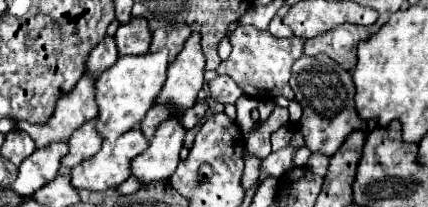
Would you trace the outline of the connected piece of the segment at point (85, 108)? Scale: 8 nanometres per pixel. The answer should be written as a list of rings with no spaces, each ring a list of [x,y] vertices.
[[[86,73],[74,87],[72,93],[58,99],[56,111],[46,121],[46,125],[18,123],[18,129],[28,131],[36,147],[46,147],[52,141],[68,141],[70,135],[86,121],[98,115],[98,105],[94,99],[94,75]]]

